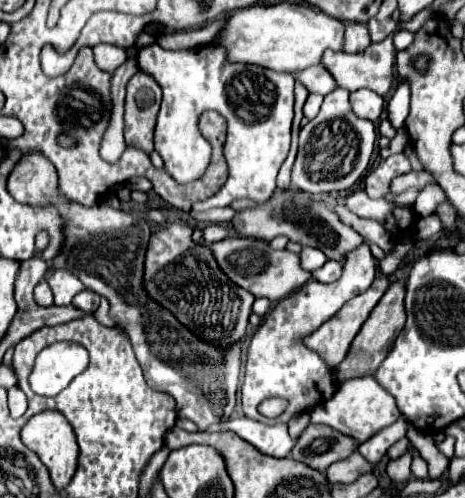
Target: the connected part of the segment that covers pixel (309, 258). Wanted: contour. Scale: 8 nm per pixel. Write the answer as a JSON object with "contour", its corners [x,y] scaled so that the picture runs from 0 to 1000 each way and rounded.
{"contour":[[[654,496],[645,508],[645,520],[649,520],[649,540],[658,540],[658,544],[680,544],[684,536],[692,536],[705,524],[705,516],[675,496]]]}

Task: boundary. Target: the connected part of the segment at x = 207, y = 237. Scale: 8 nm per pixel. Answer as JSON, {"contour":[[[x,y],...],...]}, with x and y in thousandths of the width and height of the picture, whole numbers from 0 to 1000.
{"contour":[[[456,448],[456,452],[447,452],[447,456],[439,456],[439,484],[443,488],[465,488],[465,484],[477,484],[477,480],[486,480],[495,472],[495,464],[490,464],[490,456],[482,456],[482,452],[465,452],[465,448]]]}

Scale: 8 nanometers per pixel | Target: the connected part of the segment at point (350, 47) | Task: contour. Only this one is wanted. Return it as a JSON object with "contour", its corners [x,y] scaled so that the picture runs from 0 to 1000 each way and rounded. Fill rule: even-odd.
{"contour":[[[744,46],[744,74],[740,74],[740,102],[770,106],[800,86],[791,50],[778,46]]]}

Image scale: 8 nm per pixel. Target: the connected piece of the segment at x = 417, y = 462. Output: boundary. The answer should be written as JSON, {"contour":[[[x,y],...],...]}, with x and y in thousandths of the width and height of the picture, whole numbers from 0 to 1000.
{"contour":[[[890,918],[890,926],[886,926],[886,954],[895,962],[920,962],[920,938],[916,938],[916,926],[908,918]]]}

